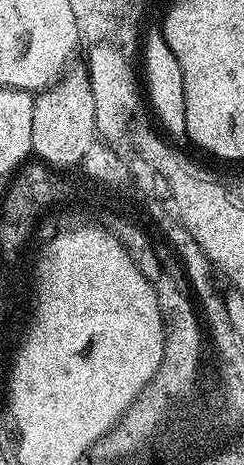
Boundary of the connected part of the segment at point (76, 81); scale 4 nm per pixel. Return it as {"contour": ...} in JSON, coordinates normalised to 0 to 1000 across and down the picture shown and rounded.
{"contour":[[[287,148],[246,172],[164,196],[135,215],[127,249],[127,310],[135,331],[221,361],[328,359],[357,335],[357,318],[402,295],[389,258],[389,206],[344,148]]]}

